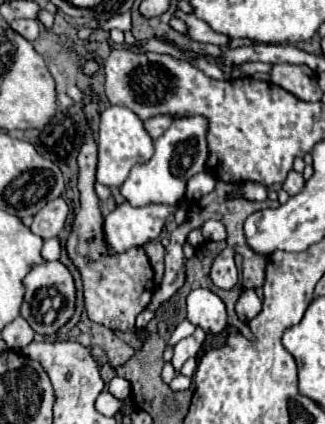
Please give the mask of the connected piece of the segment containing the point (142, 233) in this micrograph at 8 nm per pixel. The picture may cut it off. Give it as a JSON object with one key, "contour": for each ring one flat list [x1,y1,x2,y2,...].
{"contour":[[130,202,120,204,104,220,110,252,126,252,128,248,144,246,146,242,156,240,172,212,174,208,162,204,150,204,142,208,134,208]]}

